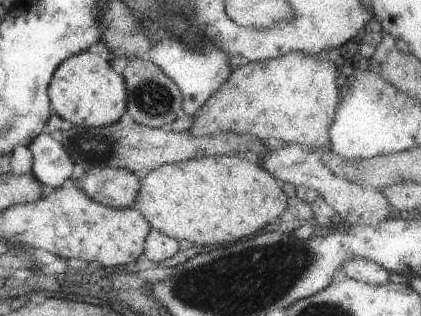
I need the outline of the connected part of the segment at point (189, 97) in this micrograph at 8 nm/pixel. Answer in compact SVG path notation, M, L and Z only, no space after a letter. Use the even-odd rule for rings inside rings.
M143 20L143 30L151 36L155 42L150 50L146 52L146 59L153 62L167 76L181 92L181 108L188 116L195 115L195 112L202 108L209 97L225 83L227 76L231 74L233 61L228 59L217 46L207 43L203 48L191 48L177 40L173 34L169 34L165 28L151 20Z

